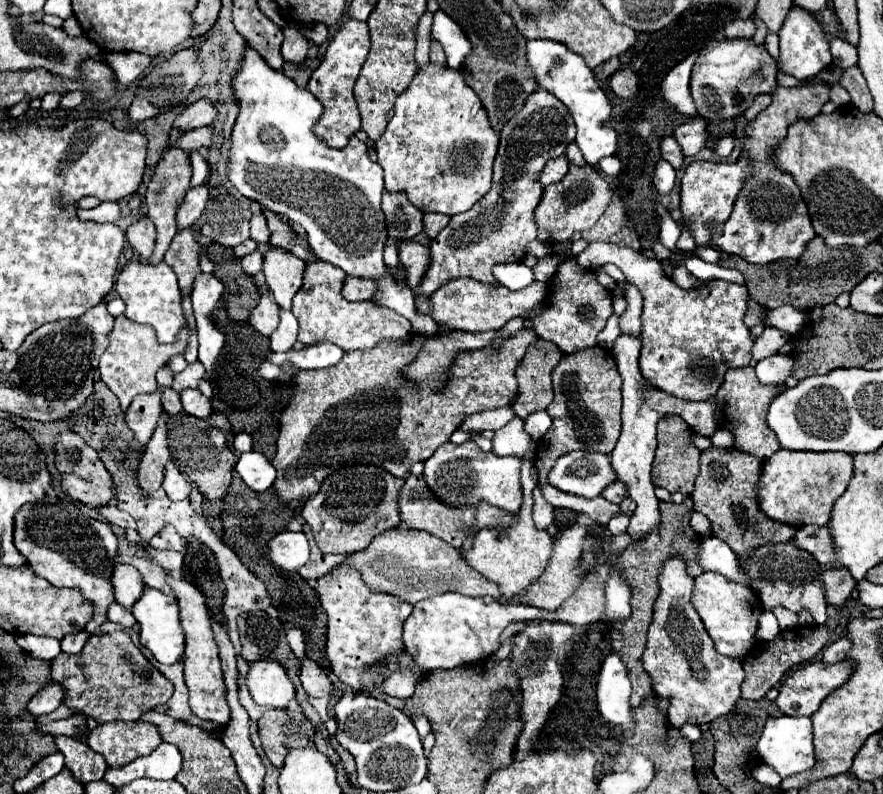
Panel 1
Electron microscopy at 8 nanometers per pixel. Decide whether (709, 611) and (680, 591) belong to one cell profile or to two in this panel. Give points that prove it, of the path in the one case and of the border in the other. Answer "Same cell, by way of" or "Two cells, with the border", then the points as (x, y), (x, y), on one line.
Two cells, with the border (694, 579), (691, 595), (692, 606), (700, 615), (706, 632), (714, 641), (716, 650), (724, 656), (741, 660)

